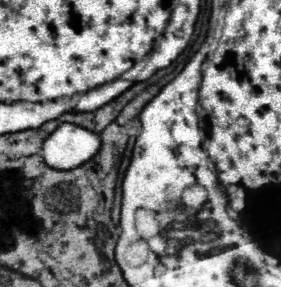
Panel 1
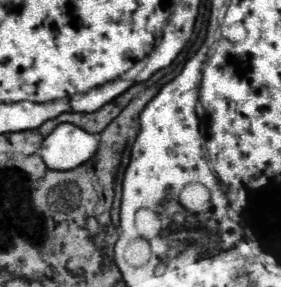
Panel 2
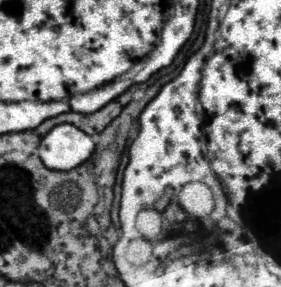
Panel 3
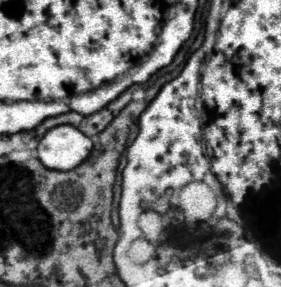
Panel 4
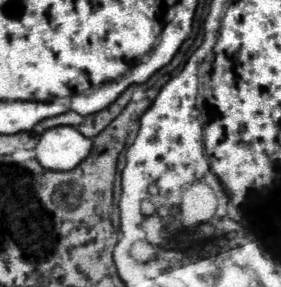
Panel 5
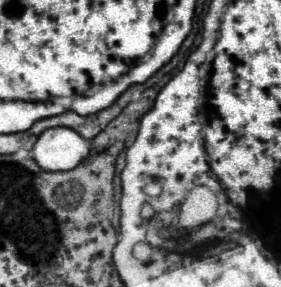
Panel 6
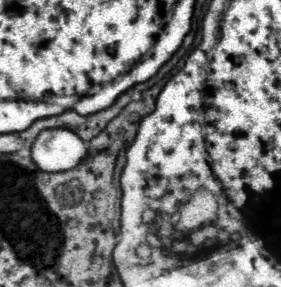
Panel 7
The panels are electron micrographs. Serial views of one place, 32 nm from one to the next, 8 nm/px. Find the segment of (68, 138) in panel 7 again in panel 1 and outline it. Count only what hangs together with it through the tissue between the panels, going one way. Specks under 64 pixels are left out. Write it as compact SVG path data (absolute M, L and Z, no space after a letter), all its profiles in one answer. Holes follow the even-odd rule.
M62 124L42 146L42 158L50 168L72 170L94 158L100 150L100 136L76 124Z

